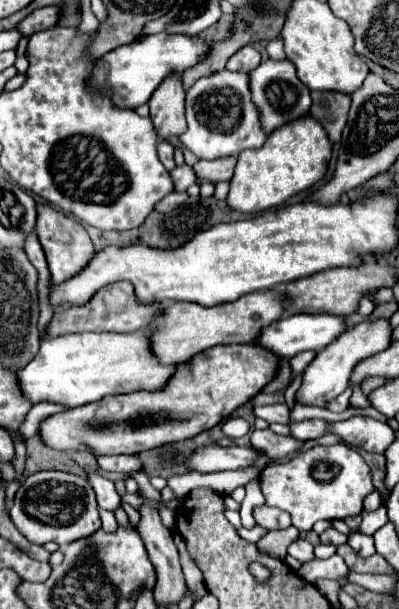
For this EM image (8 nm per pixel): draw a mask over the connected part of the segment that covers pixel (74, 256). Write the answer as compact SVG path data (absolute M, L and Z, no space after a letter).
M37 205L35 233L43 245L45 255L47 255L47 263L49 263L49 271L51 271L51 283L55 283L55 285L59 285L59 283L67 281L69 277L75 277L77 273L81 273L81 269L85 269L85 265L89 265L89 261L93 259L95 251L93 251L93 243L91 243L87 231L73 217L67 217L49 205Z

